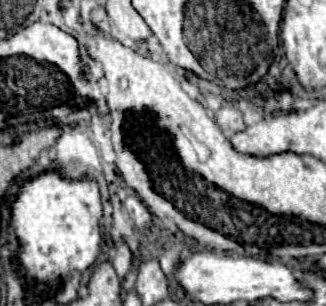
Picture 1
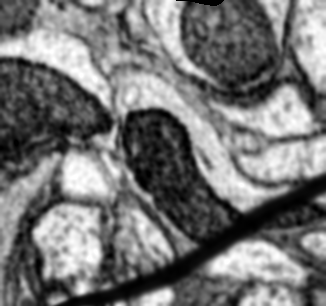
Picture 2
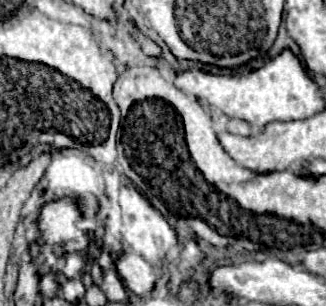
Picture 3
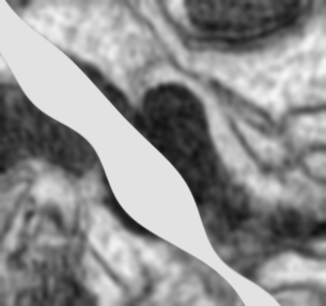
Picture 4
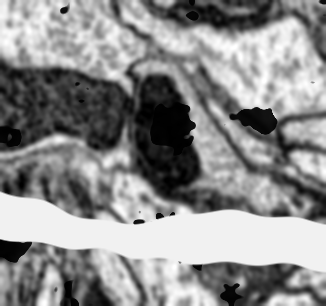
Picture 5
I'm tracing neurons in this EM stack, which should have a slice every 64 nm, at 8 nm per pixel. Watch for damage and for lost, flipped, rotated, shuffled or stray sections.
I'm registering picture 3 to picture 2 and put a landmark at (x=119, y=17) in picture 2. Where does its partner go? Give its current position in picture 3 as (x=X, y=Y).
(x=113, y=6)

